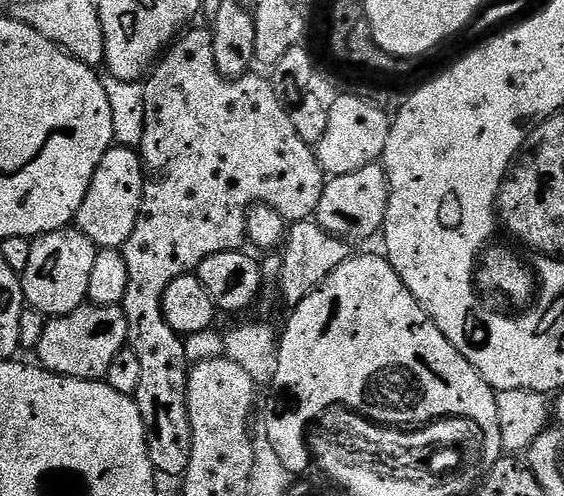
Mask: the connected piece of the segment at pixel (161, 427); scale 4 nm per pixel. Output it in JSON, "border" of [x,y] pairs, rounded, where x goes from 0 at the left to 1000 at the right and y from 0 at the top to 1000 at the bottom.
{"border":[[[365,56],[363,60],[344,58],[332,58],[285,111],[284,123],[264,143],[262,155],[257,159],[255,274],[248,296],[252,345],[259,351],[255,395],[252,397],[252,417],[241,444],[241,460],[234,460],[234,476],[227,476],[222,496],[215,498],[220,532],[227,532],[227,589],[220,589],[220,605],[215,613],[220,637],[227,645],[227,677],[223,685],[229,704],[238,706],[241,720],[248,724],[250,744],[248,782],[241,782],[241,790],[234,800],[239,815],[248,823],[248,839],[255,847],[262,919],[270,927],[275,950],[282,958],[296,956],[298,962],[310,964],[310,968],[321,966],[328,958],[333,927],[340,919],[340,855],[337,853],[333,815],[330,813],[330,784],[333,782],[339,732],[330,720],[330,694],[324,675],[312,671],[298,653],[298,645],[291,645],[291,629],[287,627],[291,581],[298,581],[298,573],[305,573],[305,565],[312,565],[312,556],[346,550],[351,534],[362,524],[369,524],[369,516],[383,516],[390,508],[404,508],[406,504],[429,504],[433,490],[438,486],[436,427],[445,415],[463,411],[482,419],[489,427],[496,427],[496,435],[514,452],[555,442],[564,429],[567,395],[574,395],[574,379],[582,365],[569,331],[564,329],[562,308],[544,294],[539,282],[532,282],[532,274],[525,274],[525,258],[518,258],[514,222],[489,194],[484,163],[477,155],[463,157],[461,151],[450,149],[452,145],[438,145],[427,157],[397,155],[379,135],[374,63]]]}

